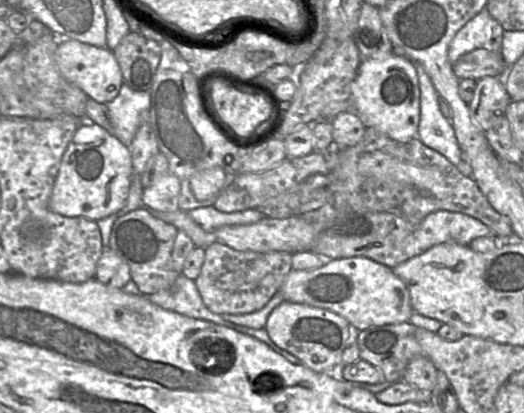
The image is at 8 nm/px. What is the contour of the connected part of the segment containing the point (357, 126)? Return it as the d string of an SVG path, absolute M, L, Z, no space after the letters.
M355 111L342 112L331 119L333 148L345 149L356 145L366 131L365 122Z

